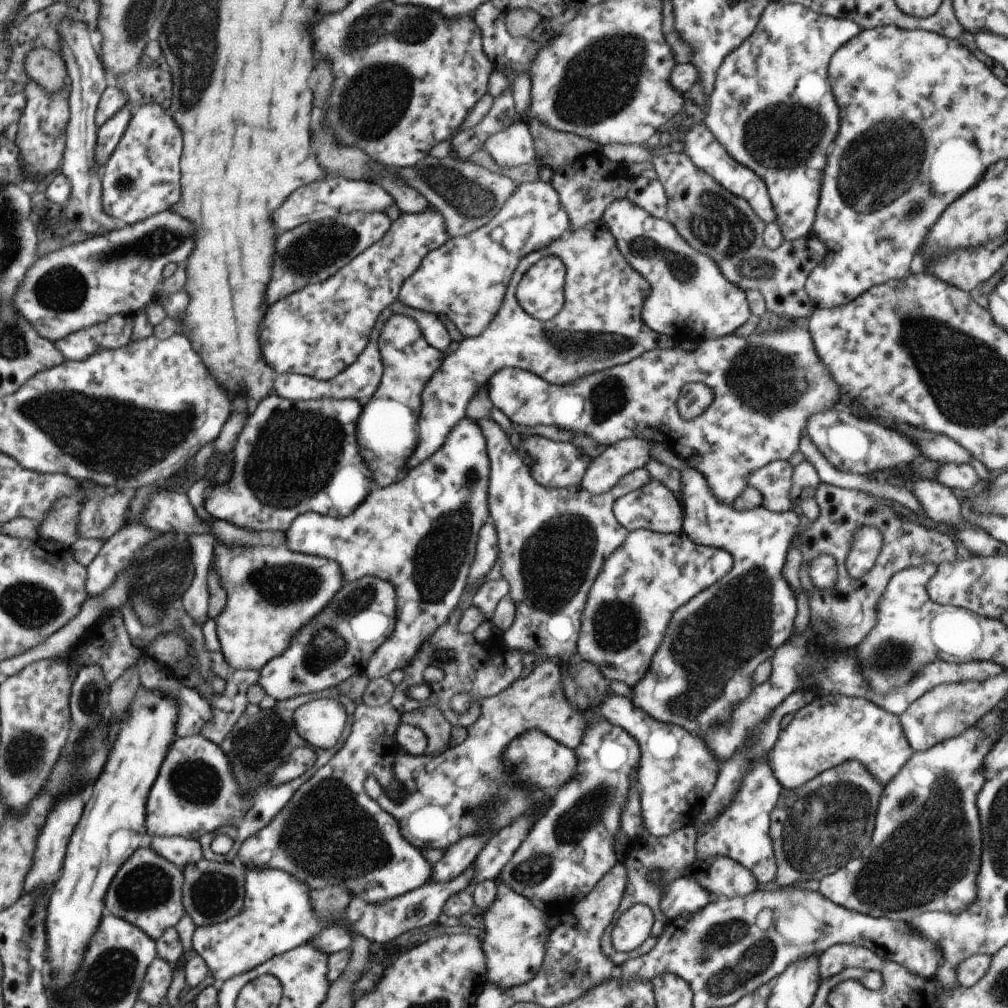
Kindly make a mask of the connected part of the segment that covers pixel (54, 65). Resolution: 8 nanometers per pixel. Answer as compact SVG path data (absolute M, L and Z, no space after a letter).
M43 47L33 48L25 56L24 70L27 77L47 94L65 88L65 80L68 80L60 54Z

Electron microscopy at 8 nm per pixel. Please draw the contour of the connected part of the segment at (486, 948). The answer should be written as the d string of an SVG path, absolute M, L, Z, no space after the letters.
M496 882L496 886L497 896L483 913L483 938L480 942L485 956L485 981L501 988L514 988L535 978L541 968L545 940L551 929L547 928L549 918L545 912L532 907L529 900L515 894L505 884Z

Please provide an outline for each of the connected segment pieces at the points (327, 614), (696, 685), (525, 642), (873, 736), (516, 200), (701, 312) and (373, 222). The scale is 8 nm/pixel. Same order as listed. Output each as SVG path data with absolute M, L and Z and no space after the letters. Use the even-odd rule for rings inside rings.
M366 575L349 583L343 583L341 588L333 594L333 598L325 604L325 608L311 618L305 626L293 634L289 646L279 656L273 656L265 662L259 672L257 684L266 695L277 700L285 700L291 696L310 695L322 692L327 688L337 687L355 674L364 673L367 660L373 655L379 644L387 640L392 634L395 621L395 601L392 585L385 580Z
M687 466L680 472L679 492L683 502L681 532L694 544L729 552L733 560L732 568L715 584L695 594L671 614L665 636L649 662L647 674L629 688L629 700L633 708L643 710L653 720L681 726L692 736L700 738L711 724L729 722L731 706L747 698L755 686L751 676L756 667L765 660L769 661L773 650L776 651L792 634L793 618L796 616L795 596L791 586L781 576L781 569L803 519L798 511L777 513L761 506L750 510L733 510L732 506L719 504L711 496L701 472Z
M490 417L477 423L485 440L488 460L487 508L489 521L496 531L497 558L501 560L500 575L508 585L508 594L515 606L515 619L502 633L502 640L511 650L525 654L539 654L544 659L559 658L557 664L565 666L576 656L575 642L580 628L581 610L593 580L605 558L625 541L628 531L620 526L612 512L617 498L640 488L652 478L644 467L621 476L613 488L603 494L588 494L578 487L555 489L536 484L525 468L523 460L511 446L503 430Z
M825 694L815 697L809 704L805 704L794 713L793 719L785 728L779 730L775 744L769 750L768 762L775 780L785 789L798 788L801 784L812 780L825 770L839 764L857 760L875 780L877 784L885 786L903 764L914 754L907 744L901 731L897 714L885 712L877 704L867 698L847 697L841 694Z
M533 181L515 185L511 196L503 202L498 212L483 226L459 237L450 237L440 248L431 250L419 267L407 278L398 291L398 300L413 310L429 312L433 315L447 316L461 335L466 338L483 332L495 312L499 310L507 284L519 260L527 254L558 240L569 229L565 210L559 204L558 195L549 182Z
M627 198L611 202L605 208L601 218L602 224L609 230L615 240L621 257L637 272L647 284L649 294L645 296L641 304L641 324L651 328L653 332L667 338L671 338L675 344L682 341L699 344L703 340L721 338L733 334L734 330L741 327L749 319L747 302L744 292L737 286L727 282L719 273L717 266L705 255L696 252L681 236L673 229L665 219L657 219L649 216L647 212L635 204L631 204Z
M349 212L349 214L339 214L331 220L301 224L293 230L279 234L273 244L271 278L265 288L265 304L273 304L295 290L330 278L361 254L365 248L369 248L373 242L381 240L389 224L391 220L381 212ZM295 264L297 264L297 274L295 274Z

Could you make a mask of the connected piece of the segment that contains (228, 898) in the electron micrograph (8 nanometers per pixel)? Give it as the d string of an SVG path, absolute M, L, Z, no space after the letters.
M203 859L189 862L181 868L181 904L184 914L193 920L194 926L209 926L235 916L243 902L245 870L236 862L211 862Z

